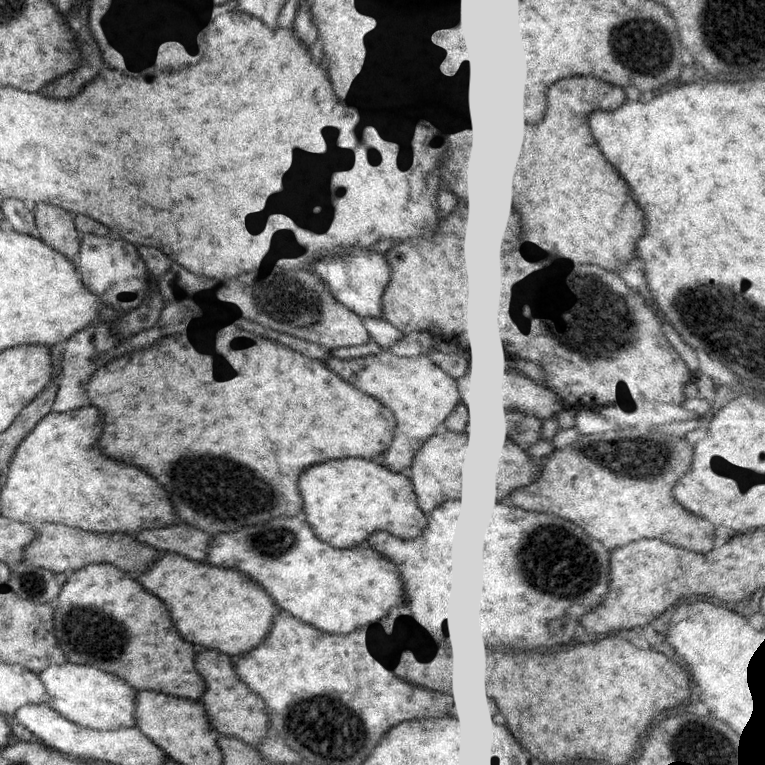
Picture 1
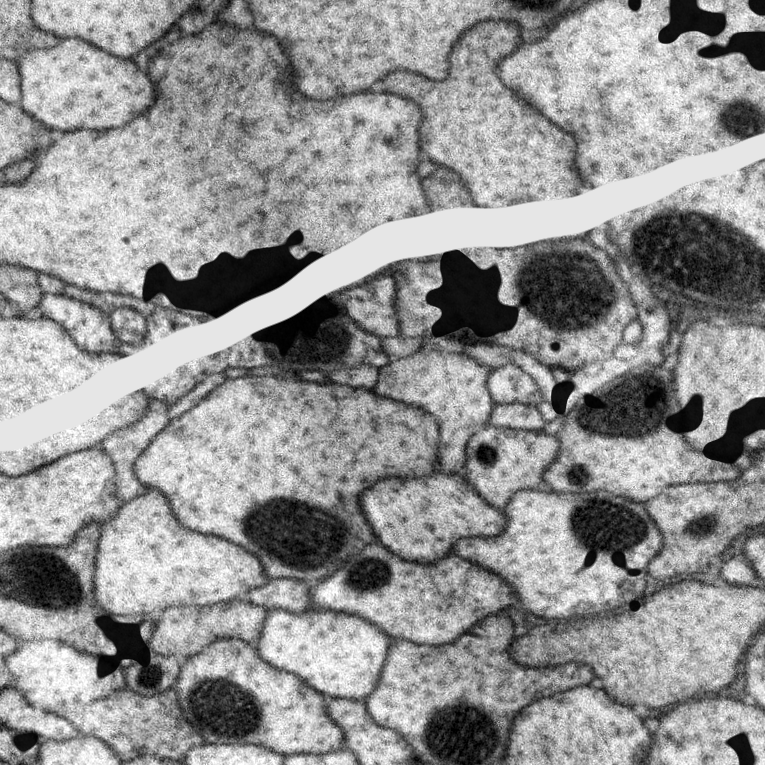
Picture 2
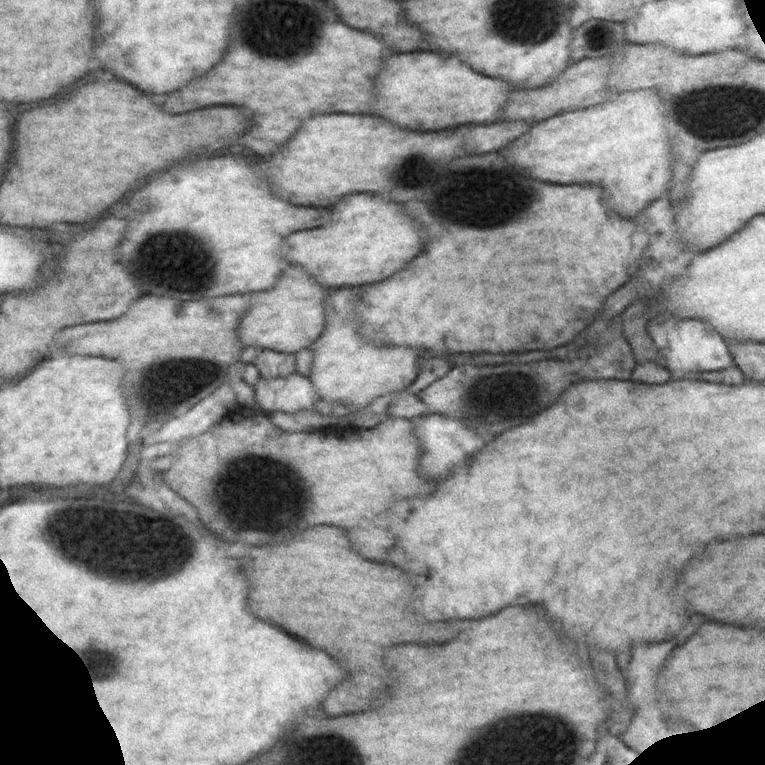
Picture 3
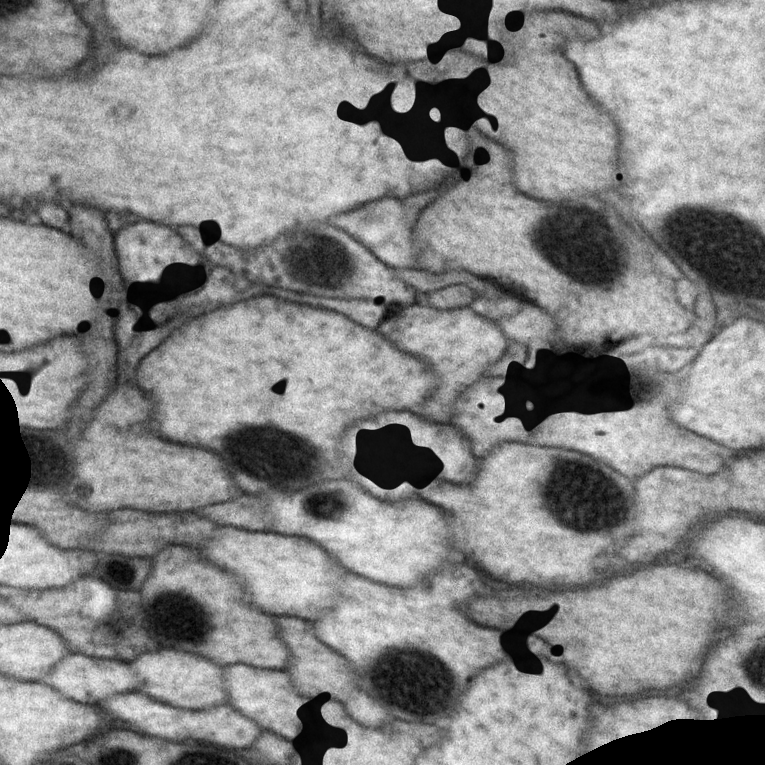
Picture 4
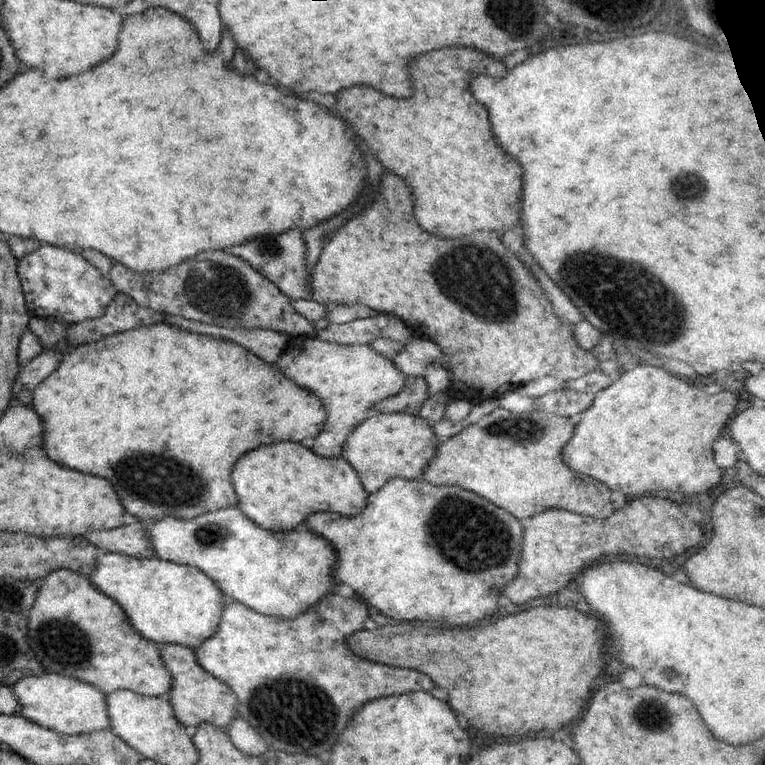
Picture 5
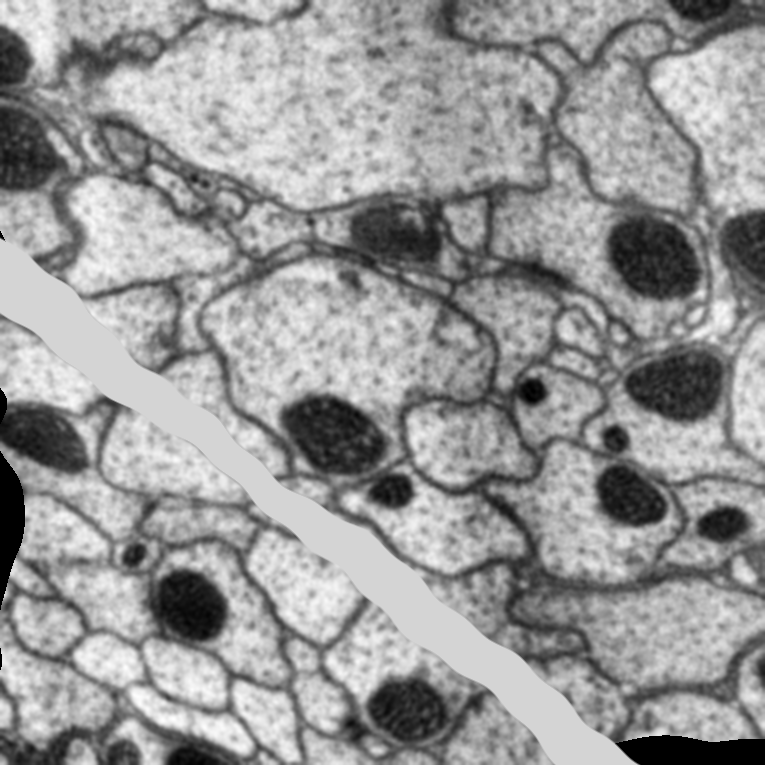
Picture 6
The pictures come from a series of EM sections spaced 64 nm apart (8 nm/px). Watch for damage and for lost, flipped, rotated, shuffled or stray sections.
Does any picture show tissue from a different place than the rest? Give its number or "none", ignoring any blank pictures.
none

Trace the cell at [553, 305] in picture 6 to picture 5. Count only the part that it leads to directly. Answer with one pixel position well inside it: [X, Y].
[351, 380]

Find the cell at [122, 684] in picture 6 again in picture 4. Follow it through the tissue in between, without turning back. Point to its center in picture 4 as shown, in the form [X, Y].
[89, 681]

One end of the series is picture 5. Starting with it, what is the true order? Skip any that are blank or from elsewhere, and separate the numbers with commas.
5, 4, 1, 3, 2, 6

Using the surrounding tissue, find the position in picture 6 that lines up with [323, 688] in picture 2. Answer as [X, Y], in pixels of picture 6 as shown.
[280, 618]

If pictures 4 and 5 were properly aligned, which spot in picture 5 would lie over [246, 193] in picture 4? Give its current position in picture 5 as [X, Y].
[152, 220]

